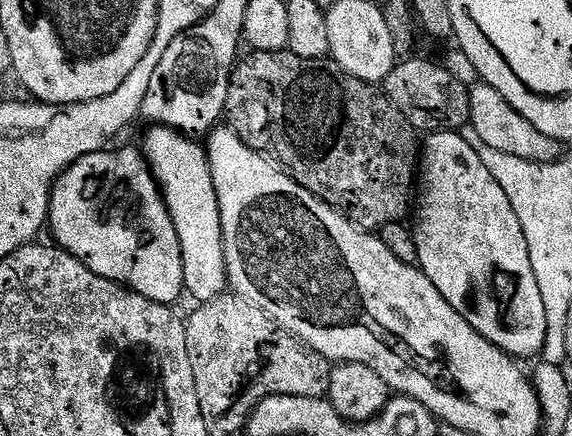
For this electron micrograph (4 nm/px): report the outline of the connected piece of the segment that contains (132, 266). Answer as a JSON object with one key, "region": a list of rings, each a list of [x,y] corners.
{"region":[[[125,146],[114,154],[102,152],[100,154],[88,154],[83,156],[75,164],[71,164],[61,173],[60,178],[53,183],[53,194],[49,197],[49,220],[47,223],[48,233],[53,233],[52,241],[60,249],[66,250],[75,260],[82,262],[95,276],[103,276],[107,280],[117,282],[129,290],[135,291],[139,296],[147,296],[147,300],[155,300],[164,306],[172,307],[177,297],[185,294],[185,281],[183,280],[183,252],[179,248],[179,232],[175,232],[175,224],[171,220],[171,212],[167,212],[165,197],[161,195],[161,188],[153,179],[153,172],[145,160],[145,155],[140,149],[133,146]]]}

